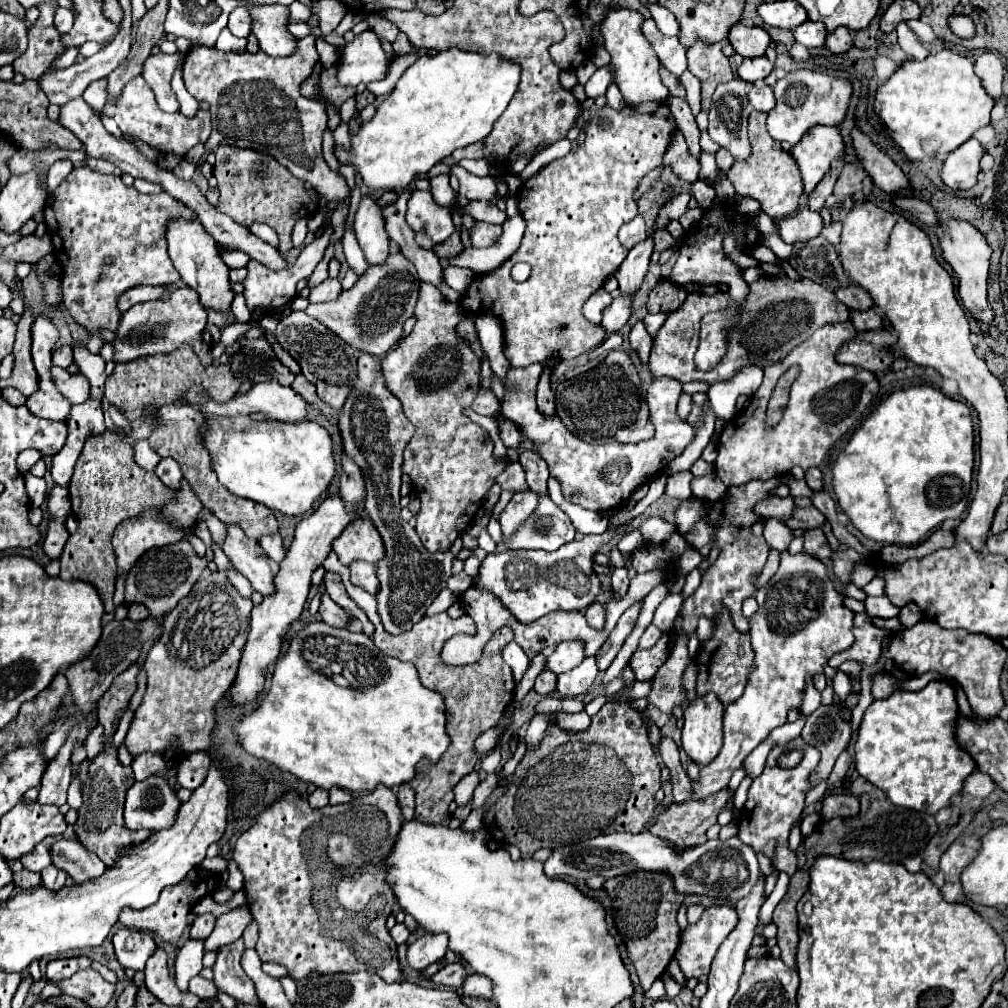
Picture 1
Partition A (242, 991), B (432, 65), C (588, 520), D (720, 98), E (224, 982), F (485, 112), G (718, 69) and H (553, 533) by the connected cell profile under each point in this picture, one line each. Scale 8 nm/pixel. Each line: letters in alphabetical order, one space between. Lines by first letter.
A E
B F
C
D
G
H

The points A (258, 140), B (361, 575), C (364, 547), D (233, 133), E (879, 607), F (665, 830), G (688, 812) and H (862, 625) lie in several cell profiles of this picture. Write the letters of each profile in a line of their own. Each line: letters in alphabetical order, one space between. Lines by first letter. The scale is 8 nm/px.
A D
B
C
E
F G
H

